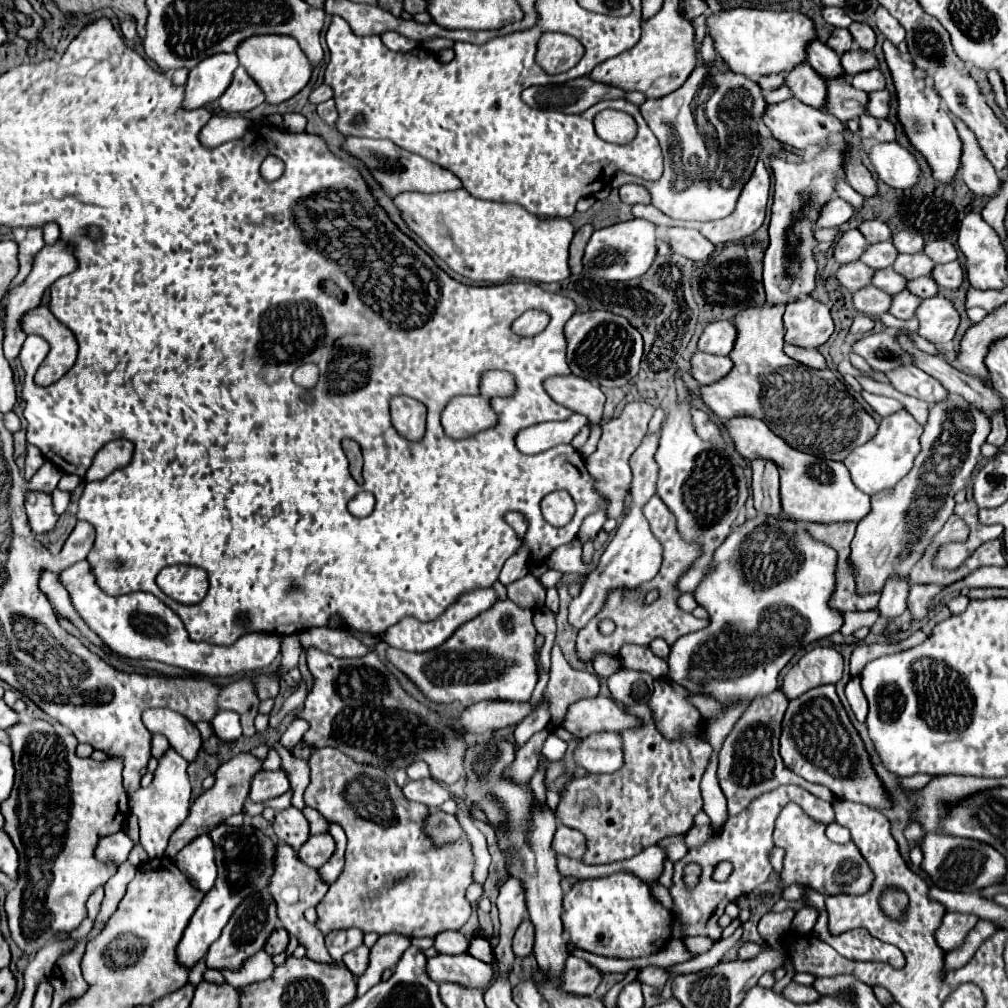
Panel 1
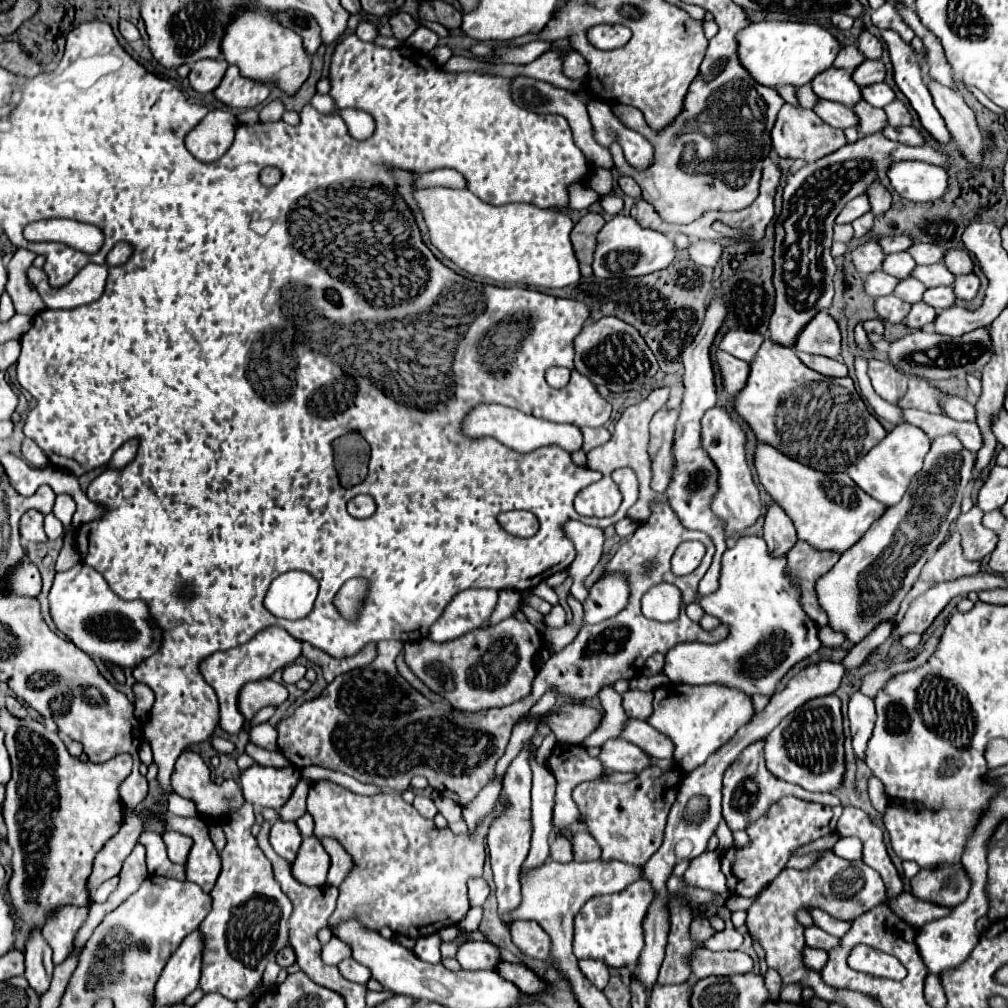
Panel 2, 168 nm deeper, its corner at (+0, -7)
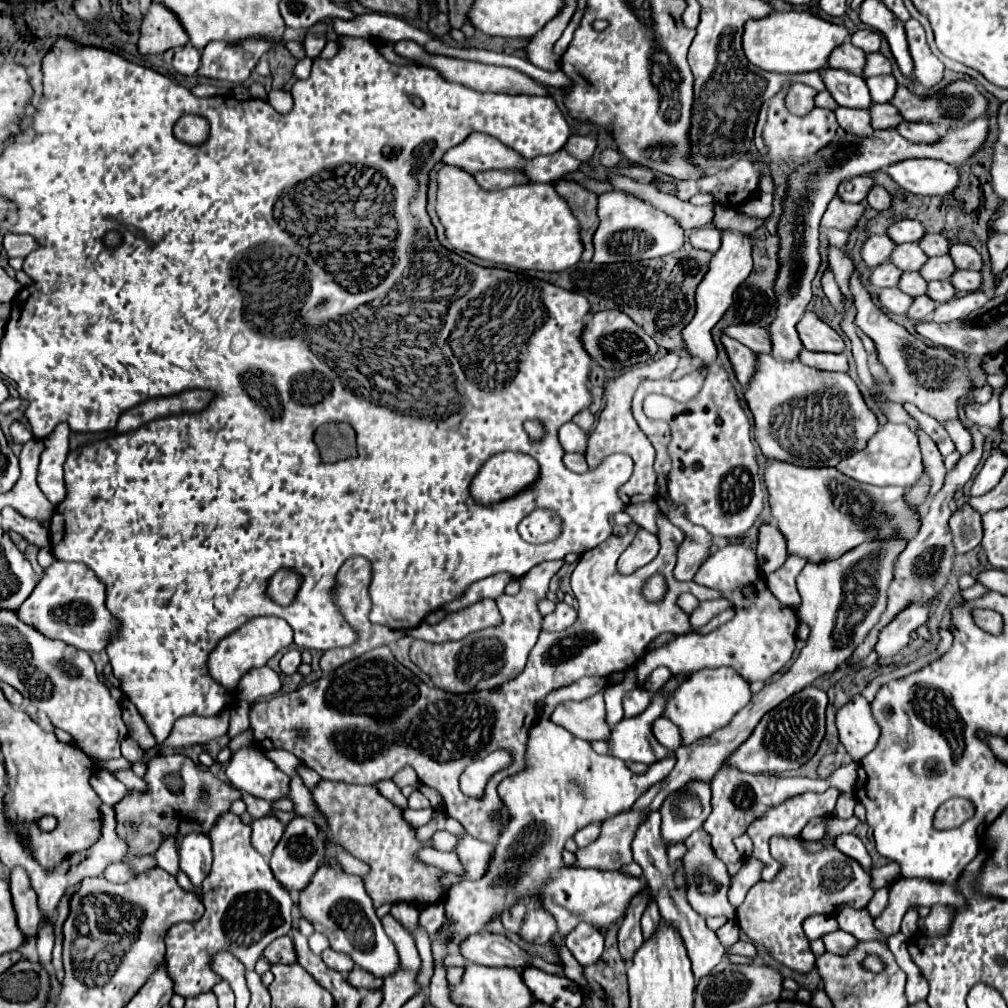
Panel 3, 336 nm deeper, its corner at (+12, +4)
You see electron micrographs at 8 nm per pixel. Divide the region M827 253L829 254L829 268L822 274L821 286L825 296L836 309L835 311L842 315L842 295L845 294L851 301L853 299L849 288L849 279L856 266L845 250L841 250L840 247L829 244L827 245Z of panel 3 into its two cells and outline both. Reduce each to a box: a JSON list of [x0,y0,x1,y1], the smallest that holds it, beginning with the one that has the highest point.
[[827,244,856,301],[821,268,843,314]]

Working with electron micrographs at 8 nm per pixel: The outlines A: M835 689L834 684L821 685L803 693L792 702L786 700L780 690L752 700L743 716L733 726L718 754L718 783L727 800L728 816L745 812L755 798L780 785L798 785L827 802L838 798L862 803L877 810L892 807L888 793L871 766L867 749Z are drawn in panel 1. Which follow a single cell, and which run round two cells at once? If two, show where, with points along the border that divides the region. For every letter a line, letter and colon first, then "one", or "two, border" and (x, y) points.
A: two, border (790, 702), (780, 722), (777, 746), (780, 759), (798, 776), (826, 786), (836, 797)

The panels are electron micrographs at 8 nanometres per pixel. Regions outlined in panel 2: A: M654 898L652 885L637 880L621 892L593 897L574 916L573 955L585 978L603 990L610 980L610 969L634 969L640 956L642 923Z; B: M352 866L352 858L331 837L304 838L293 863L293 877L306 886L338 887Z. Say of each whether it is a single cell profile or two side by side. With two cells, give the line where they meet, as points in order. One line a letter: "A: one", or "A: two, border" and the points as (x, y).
A: two, border (577, 960), (584, 958), (600, 959), (609, 969)
B: two, border (320, 838), (320, 843), (329, 857), (329, 866), (325, 879), (326, 884)

